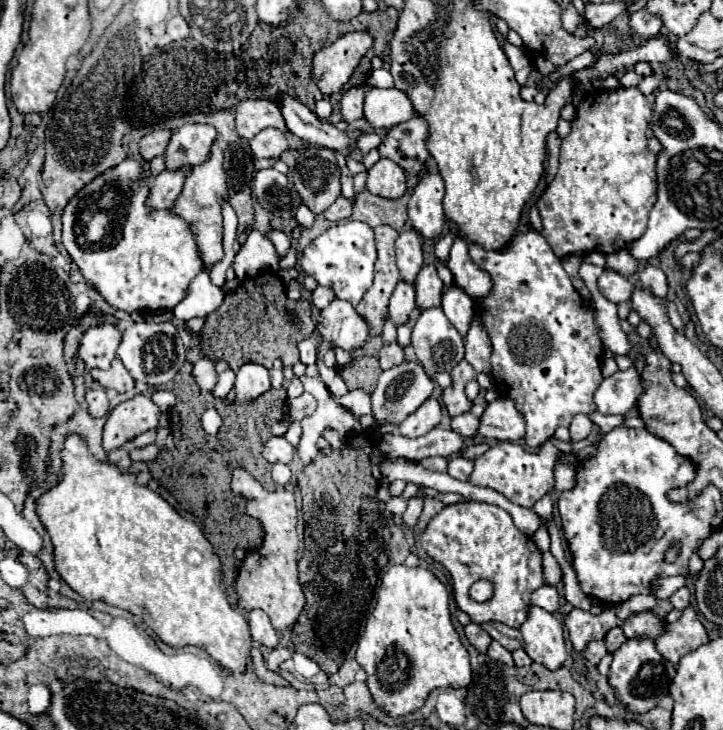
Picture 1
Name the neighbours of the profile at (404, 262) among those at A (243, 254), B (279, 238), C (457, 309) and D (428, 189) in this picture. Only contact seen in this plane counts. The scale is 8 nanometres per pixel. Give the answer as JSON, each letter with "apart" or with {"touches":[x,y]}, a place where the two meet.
{"A":"apart","B":"apart","C":"apart","D":{"touches":[416,230]}}

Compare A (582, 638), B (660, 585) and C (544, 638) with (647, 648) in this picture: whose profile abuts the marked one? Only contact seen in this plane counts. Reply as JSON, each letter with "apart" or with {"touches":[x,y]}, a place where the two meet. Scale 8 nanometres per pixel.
{"A":"apart","B":"apart","C":"apart"}

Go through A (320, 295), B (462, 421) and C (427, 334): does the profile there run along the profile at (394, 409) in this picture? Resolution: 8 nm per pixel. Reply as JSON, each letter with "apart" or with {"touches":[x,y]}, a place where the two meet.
{"A":"apart","B":"apart","C":{"touches":[424,369]}}

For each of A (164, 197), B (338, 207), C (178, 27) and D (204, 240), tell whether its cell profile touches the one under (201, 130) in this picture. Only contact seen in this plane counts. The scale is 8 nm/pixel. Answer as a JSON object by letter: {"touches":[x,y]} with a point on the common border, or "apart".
{"A":{"touches":[178,167]},"B":"apart","C":"apart","D":{"touches":[208,155]}}

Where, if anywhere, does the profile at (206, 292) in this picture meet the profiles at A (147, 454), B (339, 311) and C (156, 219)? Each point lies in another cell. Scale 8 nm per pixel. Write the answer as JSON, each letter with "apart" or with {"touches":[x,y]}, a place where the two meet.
{"A":"apart","B":"apart","C":{"touches":[188,287]}}

